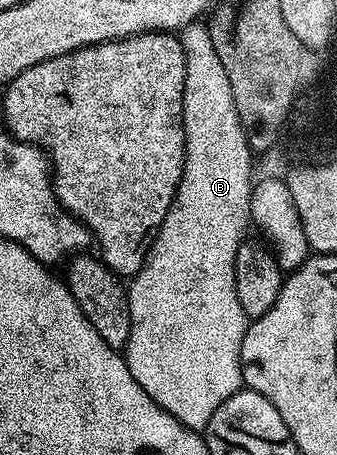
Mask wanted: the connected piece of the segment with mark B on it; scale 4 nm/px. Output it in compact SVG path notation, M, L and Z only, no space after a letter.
M200 21L191 22L178 35L181 48L185 52L185 92L183 93L183 131L185 132L185 160L183 161L183 175L179 190L175 194L173 204L157 232L151 245L151 252L147 255L147 262L130 279L127 286L127 299L131 313L131 331L125 347L125 357L129 372L133 372L133 380L145 388L145 392L165 412L172 414L182 426L187 426L196 432L206 431L209 420L229 396L233 396L243 386L243 373L239 357L241 356L241 340L245 336L249 325L249 317L238 306L237 288L235 287L235 257L240 243L244 241L243 229L248 228L251 216L250 202L253 187L253 151L246 140L241 120L238 119L236 105L233 102L232 89L228 77L225 76L224 65L213 48L213 39L206 25Z

